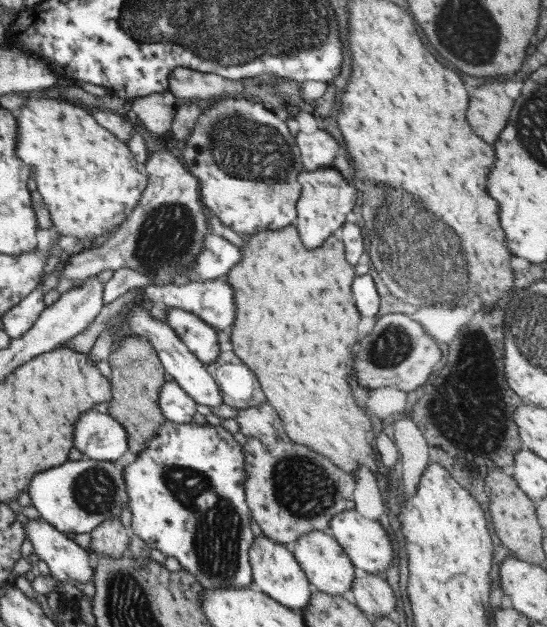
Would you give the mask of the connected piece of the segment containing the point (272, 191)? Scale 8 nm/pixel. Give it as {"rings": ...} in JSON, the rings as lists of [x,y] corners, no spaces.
{"rings":[[[241,98],[215,100],[201,111],[177,154],[184,168],[197,179],[202,204],[235,234],[253,236],[259,231],[277,230],[295,223],[295,204],[301,192],[296,176],[304,170],[299,149],[285,122],[261,103]]]}

